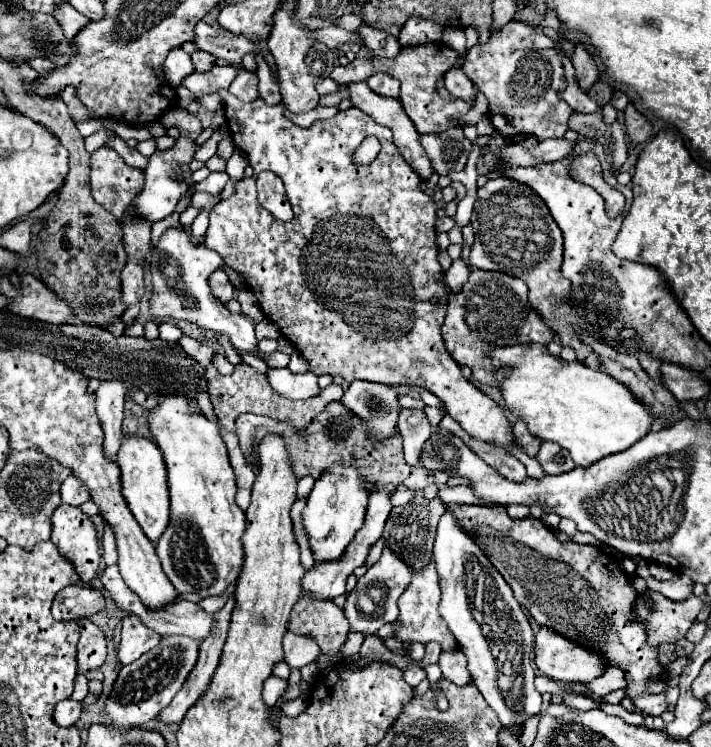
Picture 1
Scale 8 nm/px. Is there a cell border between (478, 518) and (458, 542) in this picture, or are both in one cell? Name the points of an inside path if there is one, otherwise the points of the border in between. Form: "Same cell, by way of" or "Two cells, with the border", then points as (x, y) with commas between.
Two cells, with the border (447, 510), (454, 516), (455, 522), (458, 522), (461, 530), (464, 530), (465, 534), (474, 539), (476, 545), (480, 547), (492, 564)

